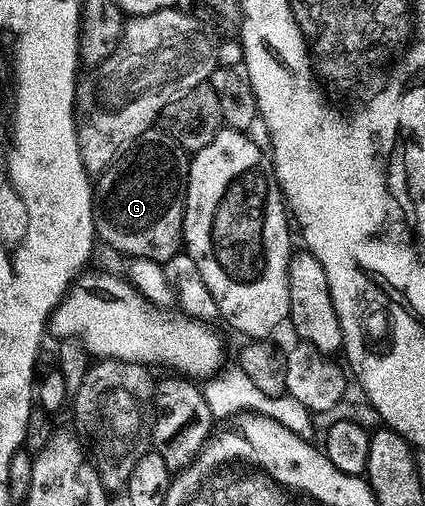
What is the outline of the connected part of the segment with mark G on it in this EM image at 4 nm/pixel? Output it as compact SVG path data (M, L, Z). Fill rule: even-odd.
M152 128L132 142L102 174L93 186L95 233L98 241L112 245L128 259L144 258L167 262L183 246L183 209L187 207L188 151L179 146L162 129Z

